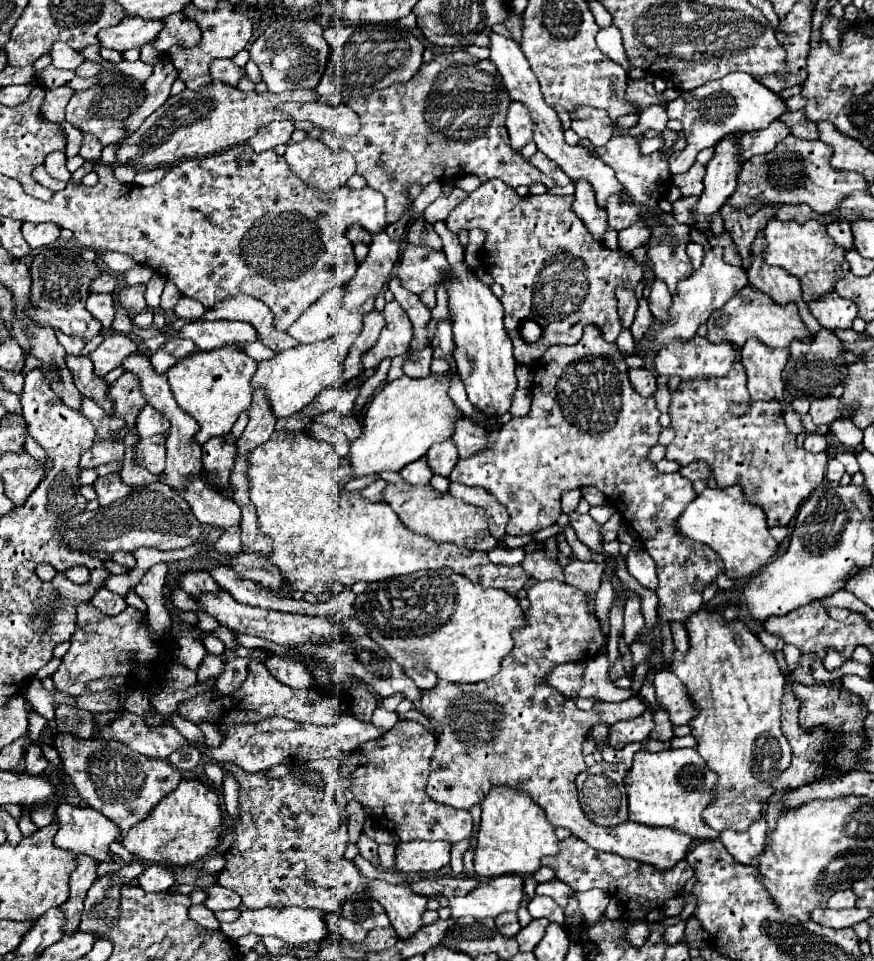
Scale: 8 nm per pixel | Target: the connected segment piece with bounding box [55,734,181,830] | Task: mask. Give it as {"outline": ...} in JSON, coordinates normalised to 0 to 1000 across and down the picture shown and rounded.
{"outline":[[[65,764],[63,776],[72,791],[72,801],[81,807],[90,828],[138,864],[148,864],[166,853],[182,832],[207,814],[207,803],[193,791],[159,787],[159,783],[150,783],[129,770],[88,770],[81,764]]]}

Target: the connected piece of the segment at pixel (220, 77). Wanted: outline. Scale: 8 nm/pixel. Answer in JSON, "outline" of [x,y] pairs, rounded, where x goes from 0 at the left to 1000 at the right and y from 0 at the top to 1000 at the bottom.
{"outline":[[[248,60],[241,65],[241,81],[246,85],[255,85],[260,89],[271,89],[278,79],[280,79],[280,71],[271,69],[262,60],[253,60],[253,62]]]}

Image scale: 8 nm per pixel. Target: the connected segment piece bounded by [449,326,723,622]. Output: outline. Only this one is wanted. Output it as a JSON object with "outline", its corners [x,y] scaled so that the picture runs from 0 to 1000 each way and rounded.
{"outline":[[[676,339],[669,341],[667,352],[662,354],[662,358],[658,358],[658,360],[630,360],[630,362],[619,370],[619,375],[617,375],[614,381],[612,381],[612,393],[610,393],[608,408],[610,408],[610,416],[608,416],[608,427],[605,427],[605,431],[598,433],[598,435],[587,435],[585,439],[580,439],[580,441],[573,443],[571,447],[562,447],[559,454],[557,454],[557,464],[555,464],[553,468],[543,470],[541,475],[532,477],[532,479],[525,479],[525,481],[521,483],[514,499],[516,499],[516,502],[527,502],[527,504],[534,504],[534,506],[550,506],[550,508],[557,508],[562,514],[566,514],[569,520],[571,520],[573,524],[578,524],[580,531],[582,531],[585,541],[582,541],[582,545],[580,545],[580,556],[587,556],[587,558],[612,556],[612,554],[617,554],[617,552],[635,545],[635,543],[637,543],[637,537],[642,535],[642,516],[644,516],[646,512],[651,512],[651,510],[658,510],[658,508],[681,506],[681,508],[685,508],[692,516],[699,516],[699,520],[704,522],[706,529],[711,529],[711,527],[715,527],[715,524],[722,524],[722,541],[717,541],[717,545],[736,560],[736,562],[733,562],[736,570],[743,574],[743,579],[745,579],[745,581],[749,583],[749,587],[752,587],[754,610],[752,610],[749,618],[752,618],[752,622],[754,622],[754,631],[752,631],[754,643],[756,643],[756,645],[763,645],[763,647],[772,647],[772,645],[781,647],[781,645],[786,645],[791,639],[795,639],[795,637],[802,633],[802,629],[804,629],[802,618],[804,618],[807,608],[816,606],[818,599],[820,599],[823,595],[827,595],[827,591],[823,591],[823,579],[818,579],[818,574],[814,574],[814,570],[809,570],[807,566],[786,562],[786,560],[777,558],[777,556],[772,554],[772,549],[768,549],[768,541],[772,541],[772,537],[777,537],[777,533],[781,533],[781,529],[788,524],[788,520],[795,518],[795,512],[793,512],[793,508],[791,508],[791,499],[781,497],[779,493],[756,493],[756,491],[752,491],[749,483],[740,479],[740,470],[743,470],[745,464],[752,462],[752,454],[754,454],[754,450],[756,450],[756,443],[754,443],[754,431],[756,431],[756,429],[754,429],[752,422],[749,422],[749,414],[736,414],[736,412],[731,412],[731,410],[724,406],[724,402],[722,402],[722,398],[720,398],[720,391],[717,391],[717,379],[715,379],[715,375],[713,375],[713,368],[708,366],[708,362],[706,362],[704,358],[692,356],[690,350],[685,350],[685,343],[683,343],[683,341],[676,341]]]}

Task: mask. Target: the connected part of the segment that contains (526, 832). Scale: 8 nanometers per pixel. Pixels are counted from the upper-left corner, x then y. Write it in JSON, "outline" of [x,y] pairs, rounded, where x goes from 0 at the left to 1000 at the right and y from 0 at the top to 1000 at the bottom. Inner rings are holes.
{"outline":[[[564,820],[550,837],[553,849],[546,868],[543,907],[550,914],[566,914],[576,909],[608,912],[619,903],[619,893],[640,887],[640,872],[635,860],[626,853],[621,841],[617,841],[601,824],[585,820]]]}

